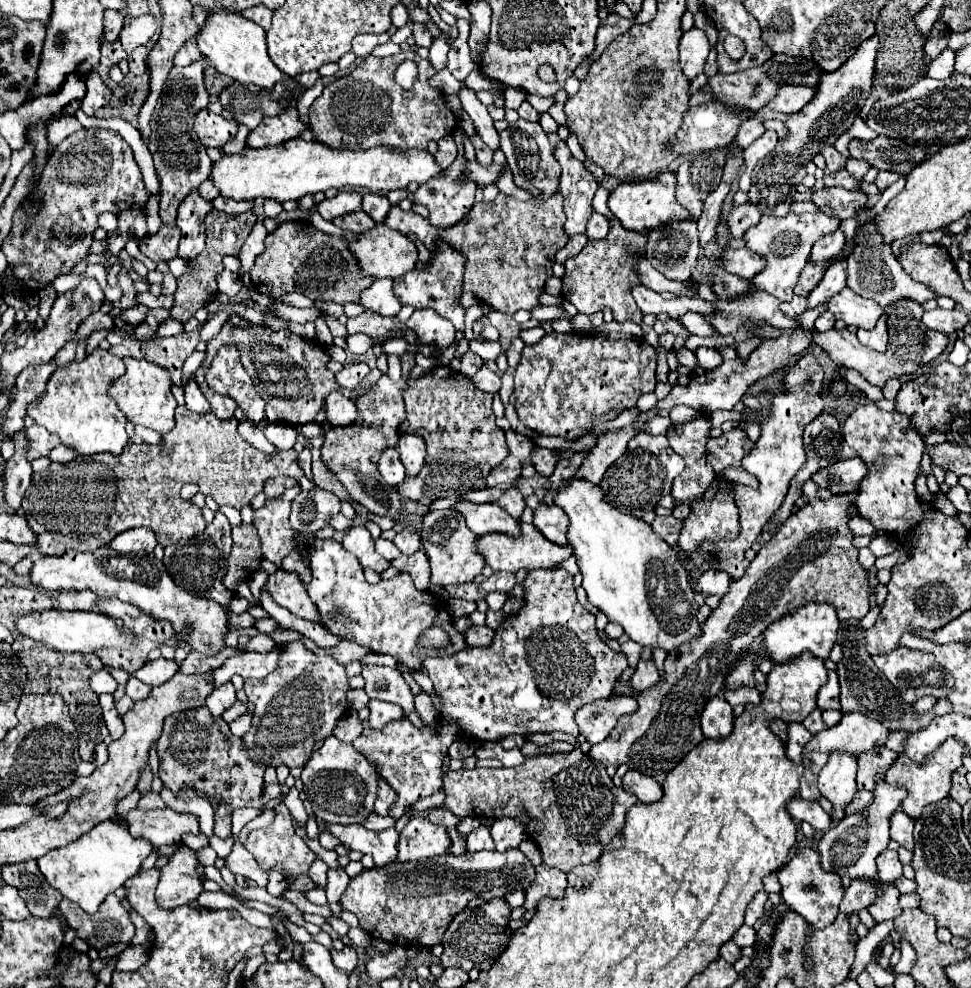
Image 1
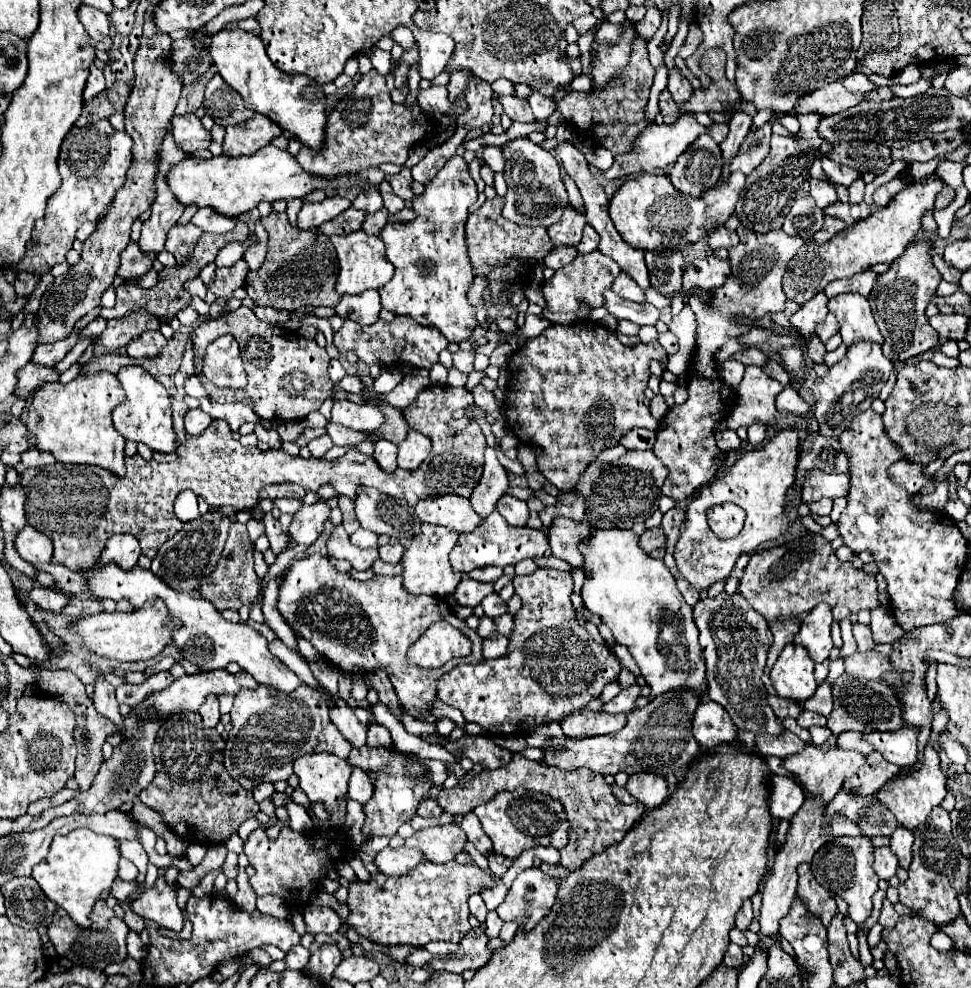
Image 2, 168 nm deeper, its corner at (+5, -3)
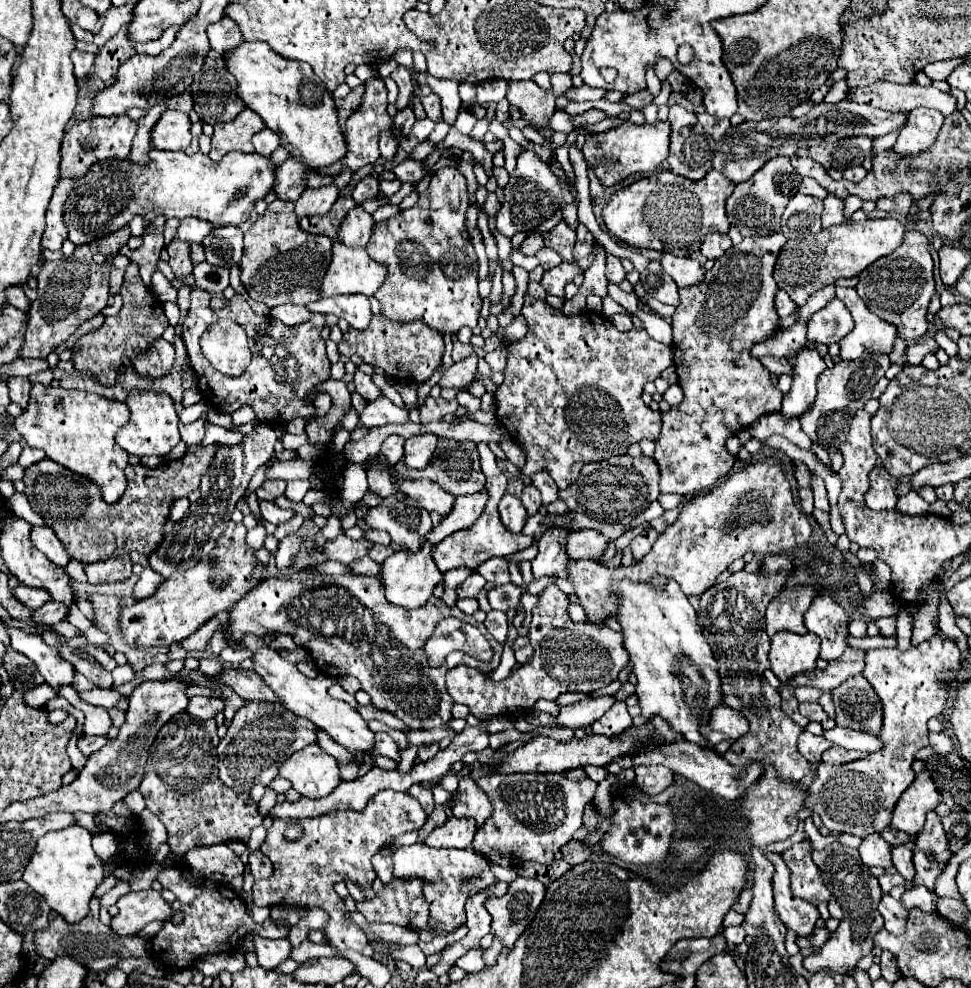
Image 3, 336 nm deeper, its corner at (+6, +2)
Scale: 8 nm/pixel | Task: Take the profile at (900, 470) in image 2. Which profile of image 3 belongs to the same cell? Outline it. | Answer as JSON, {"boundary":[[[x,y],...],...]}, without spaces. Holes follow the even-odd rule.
{"boundary":[[[875,466],[875,470],[871,470],[871,474],[869,474],[869,478],[871,478],[871,488],[865,498],[867,506],[871,510],[893,508],[899,500],[899,496],[897,496],[899,478],[891,476],[883,466]]]}

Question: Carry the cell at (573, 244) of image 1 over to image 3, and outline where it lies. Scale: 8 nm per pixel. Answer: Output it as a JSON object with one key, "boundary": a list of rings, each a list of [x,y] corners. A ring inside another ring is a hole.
{"boundary":[[[547,246],[537,252],[537,258],[539,258],[539,262],[541,262],[541,266],[545,270],[551,270],[551,268],[555,268],[555,266],[559,266],[563,262],[563,256],[557,254],[557,250],[547,248]]]}

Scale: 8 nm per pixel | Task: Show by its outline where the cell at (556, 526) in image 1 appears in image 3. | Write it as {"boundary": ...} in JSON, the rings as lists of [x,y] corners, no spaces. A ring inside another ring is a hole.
{"boundary":[[[573,530],[567,538],[567,554],[569,558],[591,558],[597,560],[607,546],[607,538],[599,530]]]}

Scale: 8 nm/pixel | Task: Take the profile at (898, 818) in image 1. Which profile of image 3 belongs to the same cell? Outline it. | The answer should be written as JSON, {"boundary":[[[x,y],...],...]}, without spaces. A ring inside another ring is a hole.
{"boundary":[[[913,840],[909,842],[903,842],[903,844],[895,844],[891,848],[891,854],[893,854],[893,864],[897,868],[897,872],[907,880],[905,884],[911,886],[911,878],[915,876],[915,870],[913,870],[913,860],[911,860],[911,850],[913,850]]]}

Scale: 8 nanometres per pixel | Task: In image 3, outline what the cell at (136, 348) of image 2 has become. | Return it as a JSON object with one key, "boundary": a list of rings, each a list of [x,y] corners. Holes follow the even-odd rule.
{"boundary":[[[157,338],[151,348],[147,348],[145,352],[139,352],[137,356],[133,356],[131,364],[135,366],[135,370],[139,374],[145,374],[149,378],[159,378],[159,376],[163,376],[171,370],[173,358],[175,358],[173,346],[167,340]]]}

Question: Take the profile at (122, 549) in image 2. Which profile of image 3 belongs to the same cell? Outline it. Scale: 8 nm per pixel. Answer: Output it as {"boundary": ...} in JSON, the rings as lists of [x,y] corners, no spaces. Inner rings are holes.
{"boundary":[[[117,554],[111,556],[103,562],[87,564],[85,574],[91,584],[101,584],[101,582],[121,582],[131,576],[131,562],[127,554]]]}

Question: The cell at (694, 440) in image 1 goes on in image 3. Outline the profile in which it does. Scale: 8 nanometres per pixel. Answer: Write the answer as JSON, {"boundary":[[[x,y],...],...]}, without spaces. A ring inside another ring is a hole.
{"boundary":[[[781,232],[765,238],[743,238],[741,244],[731,246],[715,262],[715,266],[707,272],[705,282],[701,282],[699,286],[679,288],[681,304],[673,314],[673,358],[679,386],[683,388],[685,398],[681,404],[671,406],[667,412],[663,412],[663,428],[655,442],[653,458],[659,464],[661,492],[695,496],[703,490],[713,488],[735,466],[735,458],[729,456],[725,440],[753,424],[759,416],[781,410],[783,392],[771,384],[769,372],[759,364],[757,358],[749,356],[749,350],[753,344],[767,340],[777,330],[779,316],[775,310],[775,294],[779,288],[773,280],[773,268],[785,244],[787,238]]]}

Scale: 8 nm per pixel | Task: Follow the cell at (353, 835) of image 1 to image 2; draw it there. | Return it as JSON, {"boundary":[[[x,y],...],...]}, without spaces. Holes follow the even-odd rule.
{"boundary":[[[400,847],[400,849],[382,849],[376,855],[376,865],[384,875],[404,875],[412,871],[412,867],[424,863],[424,853],[410,849],[410,847]]]}

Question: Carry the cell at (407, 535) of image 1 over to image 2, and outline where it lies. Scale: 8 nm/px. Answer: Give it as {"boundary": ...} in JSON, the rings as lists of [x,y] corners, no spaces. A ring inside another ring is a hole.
{"boundary":[[[388,543],[388,545],[380,547],[378,551],[380,551],[380,559],[382,561],[386,561],[386,563],[398,563],[402,559],[404,547],[400,543]]]}

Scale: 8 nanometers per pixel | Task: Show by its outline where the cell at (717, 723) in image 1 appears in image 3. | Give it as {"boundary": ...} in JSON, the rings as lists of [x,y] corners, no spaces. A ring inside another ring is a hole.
{"boundary":[[[723,704],[711,710],[711,716],[705,724],[699,726],[701,736],[709,742],[709,746],[719,744],[721,740],[737,740],[747,734],[747,718],[737,710],[731,710]]]}

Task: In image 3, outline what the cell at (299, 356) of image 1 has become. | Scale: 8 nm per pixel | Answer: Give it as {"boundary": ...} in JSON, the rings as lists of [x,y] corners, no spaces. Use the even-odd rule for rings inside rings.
{"boundary":[[[201,288],[191,290],[191,308],[183,320],[183,340],[185,340],[187,354],[189,354],[191,366],[195,370],[197,384],[201,388],[203,398],[227,414],[235,412],[243,404],[249,404],[255,410],[259,420],[265,420],[271,424],[285,424],[299,416],[303,416],[303,418],[311,416],[313,414],[311,398],[315,396],[317,386],[323,382],[319,372],[325,374],[331,368],[331,362],[325,354],[325,342],[321,338],[321,330],[325,328],[325,316],[313,314],[313,318],[305,324],[287,326],[275,318],[257,316],[249,308],[247,300],[239,294],[235,294],[231,298],[229,306],[225,306],[221,310],[211,310],[209,300],[211,300],[209,292],[205,292]],[[219,318],[233,318],[235,322],[239,322],[245,328],[245,332],[249,336],[253,358],[251,358],[251,364],[247,366],[245,374],[241,374],[239,378],[219,374],[215,368],[209,366],[209,362],[199,352],[201,334],[207,330],[207,326],[217,322]]]}

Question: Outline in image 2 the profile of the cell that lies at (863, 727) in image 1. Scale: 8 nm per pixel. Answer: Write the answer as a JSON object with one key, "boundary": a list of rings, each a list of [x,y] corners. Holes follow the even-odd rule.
{"boundary":[[[808,745],[800,755],[786,757],[782,761],[782,767],[794,775],[794,781],[806,791],[806,799],[818,797],[824,799],[824,805],[828,805],[842,787],[844,779],[852,777],[862,763],[864,763],[864,755],[858,751],[842,751],[838,747],[832,747],[830,751],[820,751],[814,745]]]}

